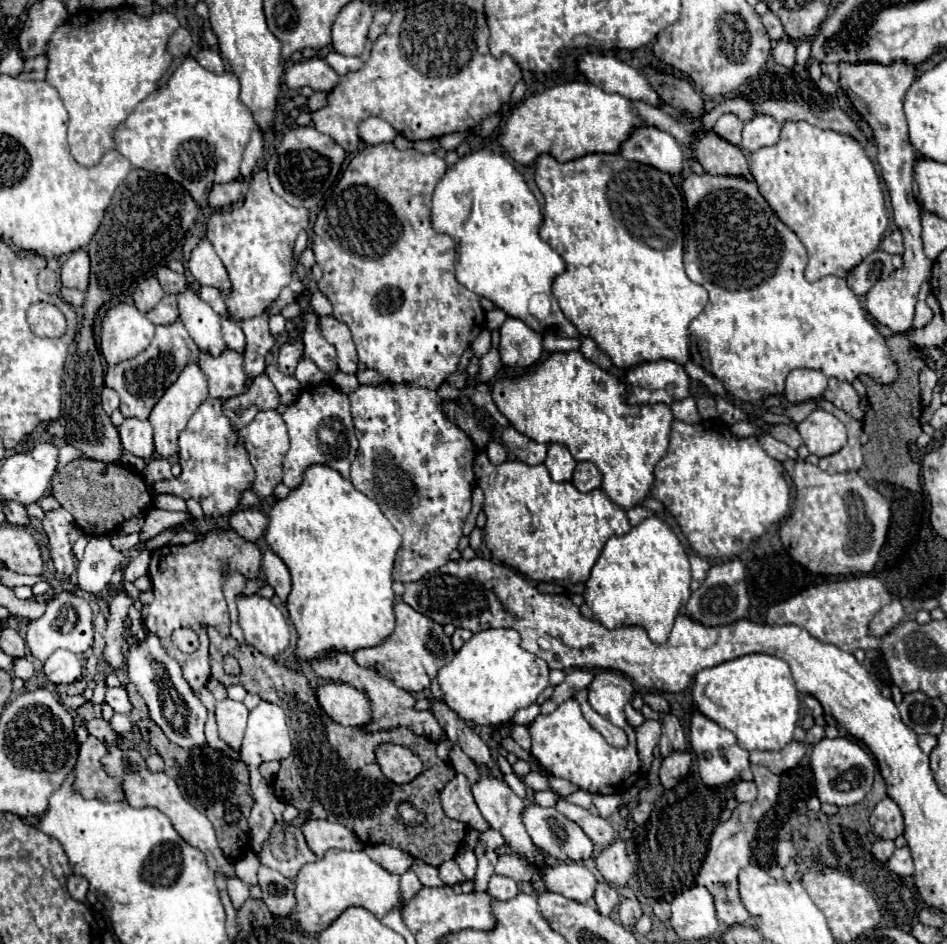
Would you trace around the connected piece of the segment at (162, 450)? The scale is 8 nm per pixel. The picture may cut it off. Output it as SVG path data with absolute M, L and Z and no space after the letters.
M188 365L178 381L168 387L168 391L164 393L164 397L154 405L152 413L150 413L150 423L154 427L154 445L156 445L156 453L164 459L178 455L178 435L180 431L184 431L184 427L188 425L188 419L194 415L194 411L200 407L200 403L204 403L204 399L208 399L208 387L206 387L206 377L200 371L198 365Z

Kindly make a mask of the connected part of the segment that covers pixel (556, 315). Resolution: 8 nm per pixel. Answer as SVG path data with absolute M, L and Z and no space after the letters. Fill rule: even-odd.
M480 149L472 151L464 157L460 157L434 189L434 201L432 201L432 225L434 231L450 235L458 243L458 263L456 263L456 279L470 291L474 291L480 297L490 299L496 307L506 311L510 317L516 317L528 327L532 327L536 333L546 333L554 331L556 335L562 337L574 337L578 339L580 333L578 329L562 315L556 299L552 297L552 281L556 275L564 271L564 261L562 257L552 251L548 243L544 243L538 237L538 227L542 223L542 213L540 205L534 197L534 193L528 189L524 177L516 171L516 167L500 153ZM534 293L546 293L552 297L552 313L548 319L540 321L530 315L528 311L528 301Z

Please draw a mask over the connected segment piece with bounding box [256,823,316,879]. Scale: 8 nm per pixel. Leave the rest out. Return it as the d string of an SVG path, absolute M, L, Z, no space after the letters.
M280 823L272 827L268 839L262 843L262 849L256 855L260 863L280 871L288 879L294 879L302 865L316 861L316 855L306 845L300 827Z

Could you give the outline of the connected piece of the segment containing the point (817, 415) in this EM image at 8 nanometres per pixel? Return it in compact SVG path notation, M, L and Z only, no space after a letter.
M822 409L812 411L802 423L796 425L810 453L818 457L832 455L846 445L846 425Z

